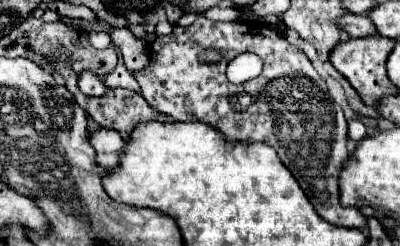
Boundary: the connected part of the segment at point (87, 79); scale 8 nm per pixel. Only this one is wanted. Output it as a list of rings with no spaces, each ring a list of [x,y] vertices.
[[[85,70],[85,74],[79,76],[79,90],[87,96],[101,96],[101,94],[107,92],[103,80],[99,76],[95,76],[93,72],[89,72],[89,70]]]

